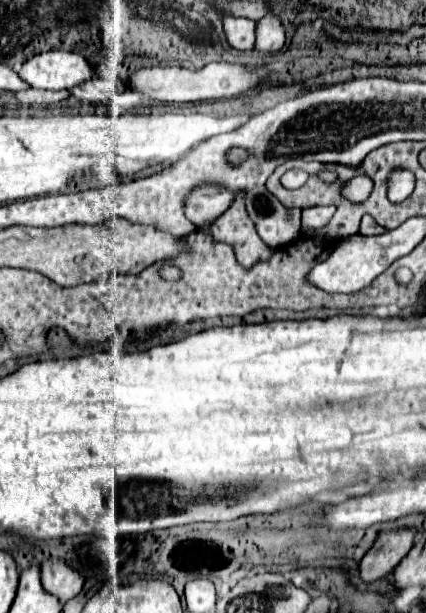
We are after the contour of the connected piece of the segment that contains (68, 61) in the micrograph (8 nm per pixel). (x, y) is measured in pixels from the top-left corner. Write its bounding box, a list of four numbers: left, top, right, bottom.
[19,49,97,91]

